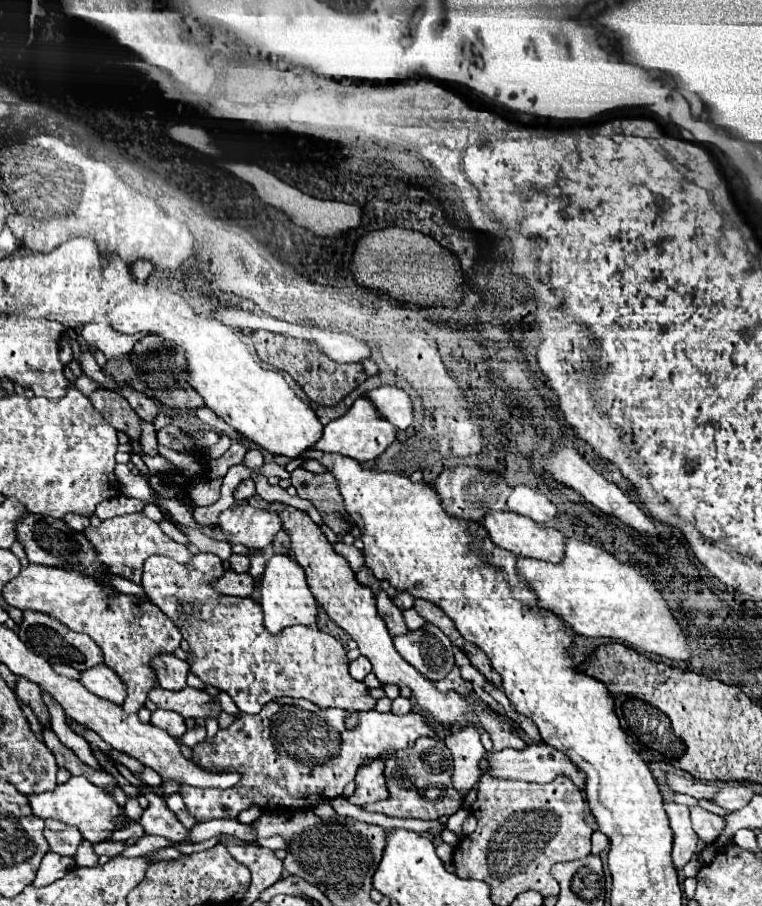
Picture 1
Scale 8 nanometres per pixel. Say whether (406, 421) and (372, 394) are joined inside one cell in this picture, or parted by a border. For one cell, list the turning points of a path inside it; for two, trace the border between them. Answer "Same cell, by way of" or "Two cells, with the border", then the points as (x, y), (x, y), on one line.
Same cell, by way of (389, 409)

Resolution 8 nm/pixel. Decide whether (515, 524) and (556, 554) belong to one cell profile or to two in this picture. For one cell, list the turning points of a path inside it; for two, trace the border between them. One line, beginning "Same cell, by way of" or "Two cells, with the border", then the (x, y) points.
Same cell, by way of (542, 550)

